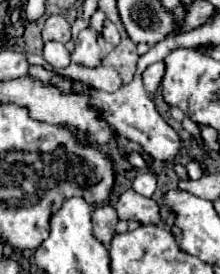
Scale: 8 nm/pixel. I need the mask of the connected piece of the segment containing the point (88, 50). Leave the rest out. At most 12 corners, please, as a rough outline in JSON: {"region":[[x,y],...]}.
{"region":[[92,27],[78,33],[72,61],[98,67],[102,47]]}

